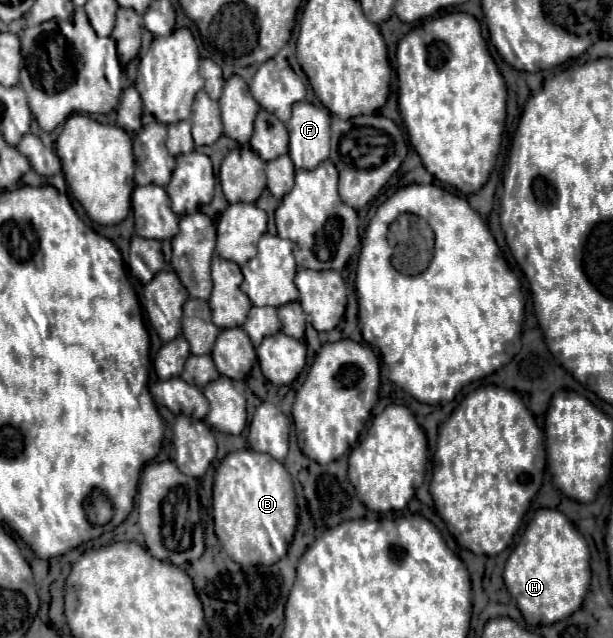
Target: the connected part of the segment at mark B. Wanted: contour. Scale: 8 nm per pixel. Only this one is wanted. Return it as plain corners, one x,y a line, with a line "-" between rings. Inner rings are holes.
251,449
229,453
215,473
213,521
219,543
239,565
273,565
284,557
297,527
297,503
283,463

